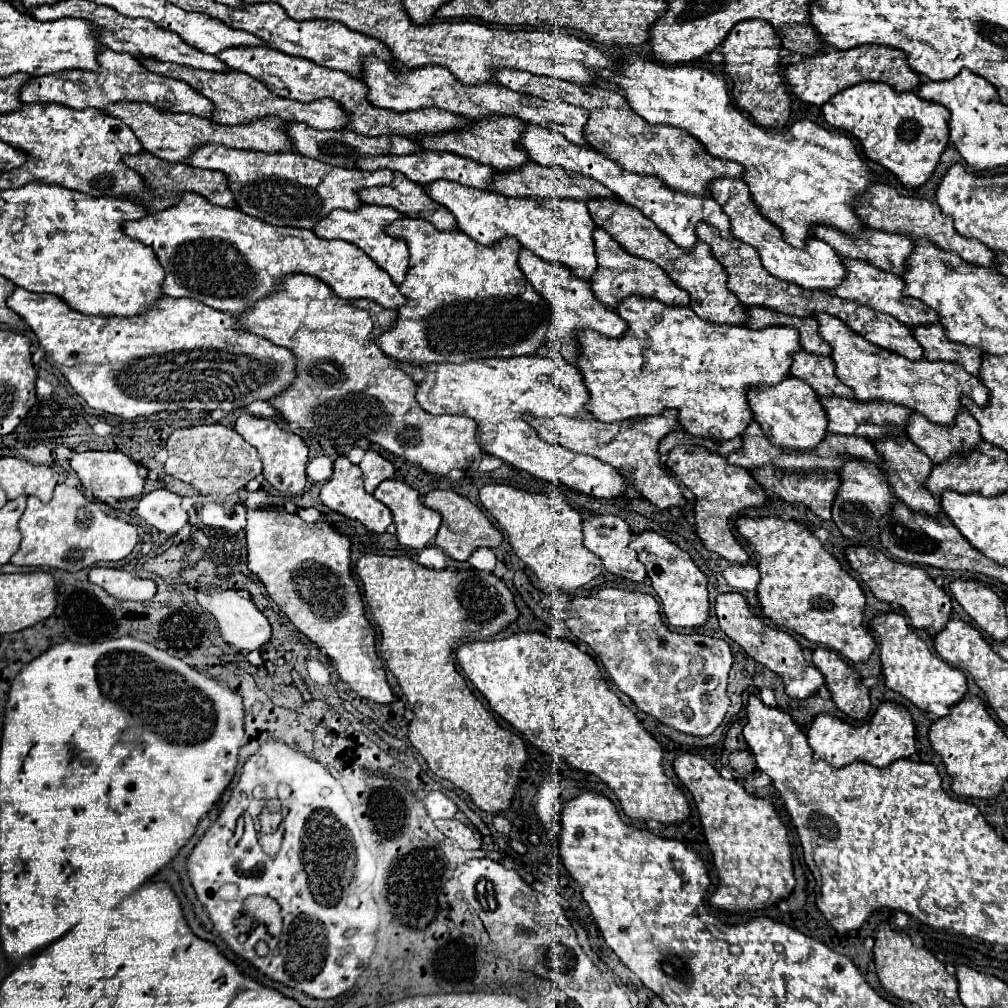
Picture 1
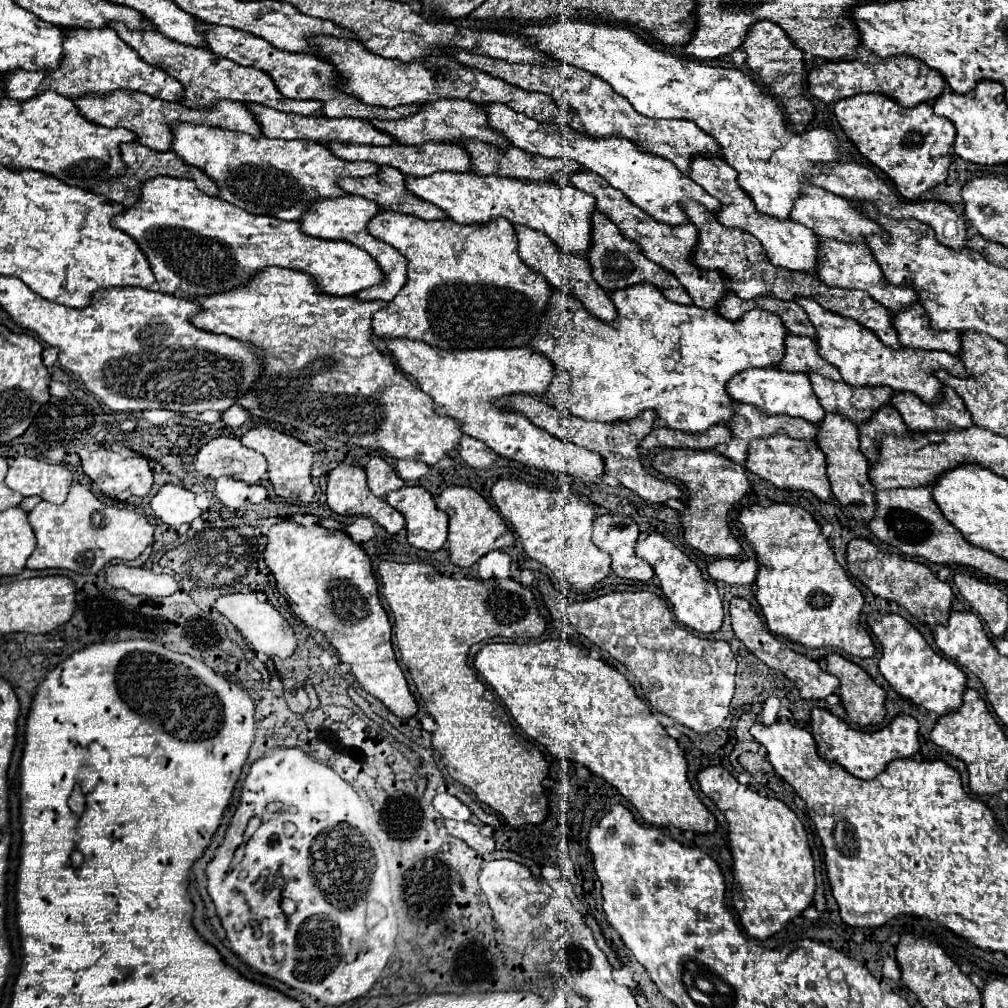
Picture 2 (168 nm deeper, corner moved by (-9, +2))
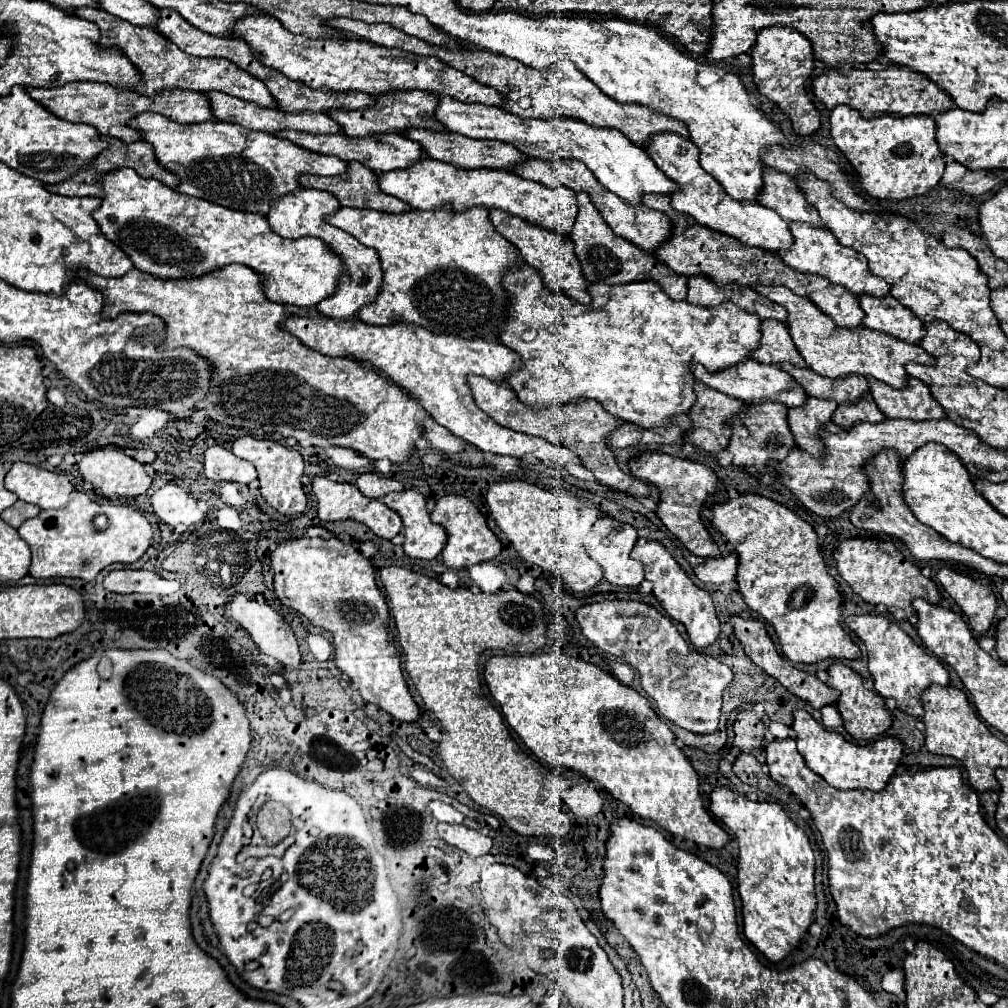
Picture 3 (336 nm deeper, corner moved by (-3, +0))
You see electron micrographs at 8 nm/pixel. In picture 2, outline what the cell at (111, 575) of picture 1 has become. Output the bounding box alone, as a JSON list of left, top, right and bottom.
[105,564,177,596]

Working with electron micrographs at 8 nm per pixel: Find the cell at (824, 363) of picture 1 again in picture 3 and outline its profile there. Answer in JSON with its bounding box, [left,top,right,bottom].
[751,320,805,366]

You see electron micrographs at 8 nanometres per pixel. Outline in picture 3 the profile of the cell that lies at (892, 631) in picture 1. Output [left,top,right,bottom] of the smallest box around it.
[845,616,949,718]

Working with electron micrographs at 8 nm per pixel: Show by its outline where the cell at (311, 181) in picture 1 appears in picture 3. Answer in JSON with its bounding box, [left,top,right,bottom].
[129,112,347,216]

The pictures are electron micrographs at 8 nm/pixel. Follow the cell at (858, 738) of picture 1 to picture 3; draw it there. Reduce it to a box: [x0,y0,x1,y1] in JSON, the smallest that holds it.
[793,710,903,792]

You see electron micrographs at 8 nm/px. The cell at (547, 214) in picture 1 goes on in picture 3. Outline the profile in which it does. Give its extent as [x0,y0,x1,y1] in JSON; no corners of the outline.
[377,158,577,234]

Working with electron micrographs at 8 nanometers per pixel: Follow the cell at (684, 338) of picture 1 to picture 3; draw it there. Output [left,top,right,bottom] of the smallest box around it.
[499,264,761,428]

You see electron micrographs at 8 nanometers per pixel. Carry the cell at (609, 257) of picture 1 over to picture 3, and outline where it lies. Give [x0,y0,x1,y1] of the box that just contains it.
[571,192,687,300]

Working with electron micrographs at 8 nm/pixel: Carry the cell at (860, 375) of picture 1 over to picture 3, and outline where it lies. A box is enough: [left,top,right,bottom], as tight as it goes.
[753,286,931,388]

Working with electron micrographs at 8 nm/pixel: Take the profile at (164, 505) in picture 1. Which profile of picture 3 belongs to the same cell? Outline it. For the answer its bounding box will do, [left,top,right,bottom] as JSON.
[151,484,205,526]

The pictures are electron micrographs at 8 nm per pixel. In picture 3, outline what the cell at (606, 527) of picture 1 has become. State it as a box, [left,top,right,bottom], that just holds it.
[585,516,643,588]

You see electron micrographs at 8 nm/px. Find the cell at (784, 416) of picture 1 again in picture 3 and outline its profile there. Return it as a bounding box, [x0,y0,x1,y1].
[691,358,807,408]

